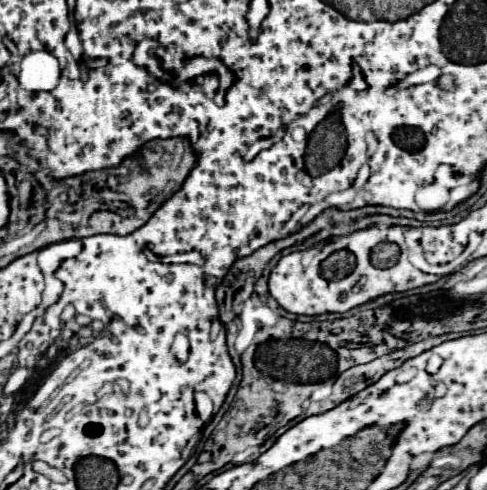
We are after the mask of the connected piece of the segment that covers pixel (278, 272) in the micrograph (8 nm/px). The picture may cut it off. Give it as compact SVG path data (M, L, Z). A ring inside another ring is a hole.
M371 227L365 231L355 231L347 237L335 237L333 241L321 243L309 251L283 255L269 275L269 293L285 311L313 317L325 313L345 313L387 293L403 293L439 281L439 275L423 273L409 263L403 231L403 227ZM379 241L391 241L401 247L399 263L393 269L377 269L369 263L369 253Z

